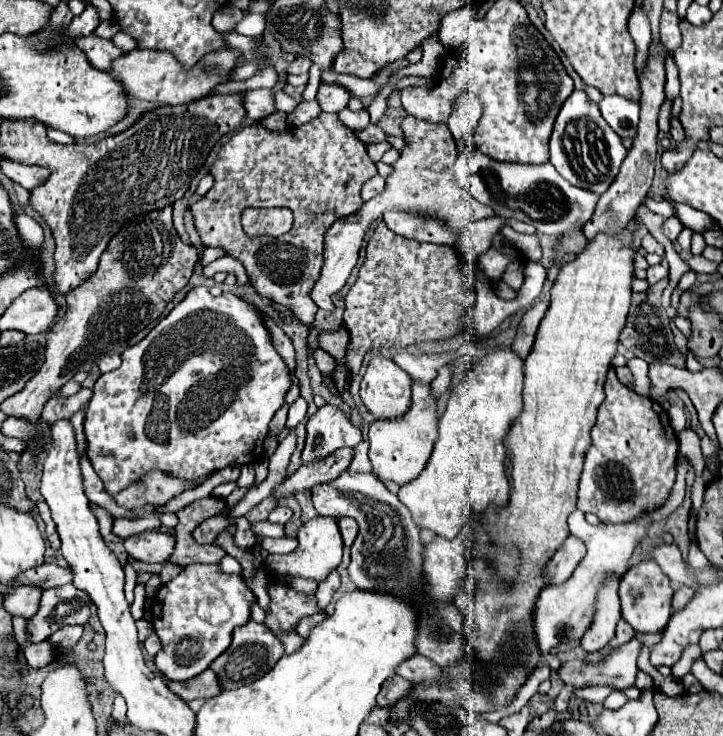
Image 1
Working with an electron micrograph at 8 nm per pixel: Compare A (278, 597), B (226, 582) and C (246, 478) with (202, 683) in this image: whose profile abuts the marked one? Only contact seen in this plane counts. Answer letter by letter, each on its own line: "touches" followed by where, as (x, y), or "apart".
A: apart
B: touches (190, 678)
C: apart

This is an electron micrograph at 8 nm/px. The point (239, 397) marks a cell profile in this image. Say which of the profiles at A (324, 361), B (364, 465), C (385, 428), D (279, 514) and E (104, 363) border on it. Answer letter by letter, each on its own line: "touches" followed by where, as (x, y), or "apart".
A: apart
B: apart
C: apart
D: apart
E: touches (116, 368)

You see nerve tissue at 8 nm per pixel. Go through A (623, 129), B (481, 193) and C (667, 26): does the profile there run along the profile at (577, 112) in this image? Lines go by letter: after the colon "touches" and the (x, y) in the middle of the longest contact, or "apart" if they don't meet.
A: touches (608, 123)
B: touches (569, 181)
C: apart

